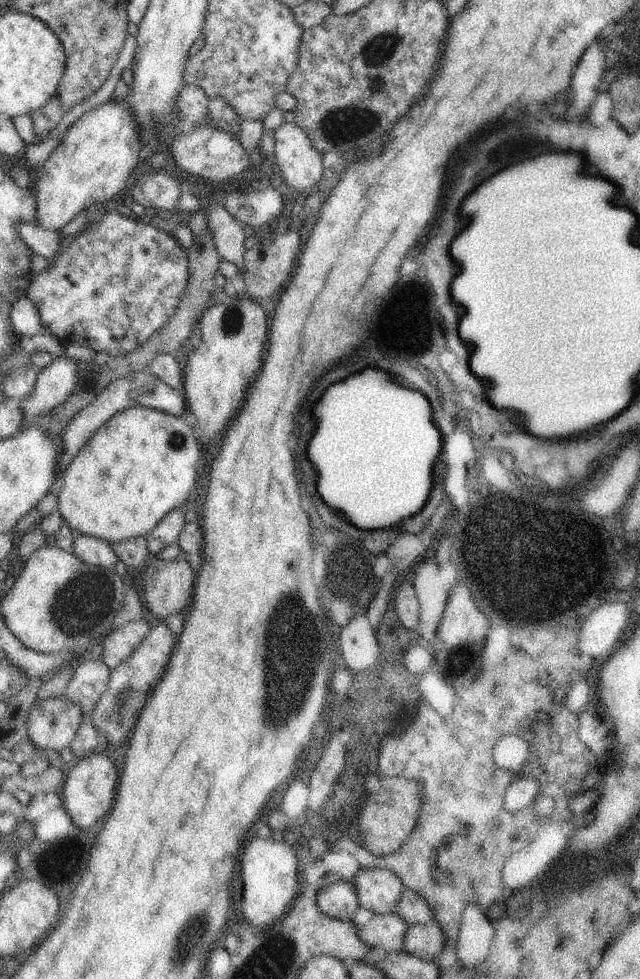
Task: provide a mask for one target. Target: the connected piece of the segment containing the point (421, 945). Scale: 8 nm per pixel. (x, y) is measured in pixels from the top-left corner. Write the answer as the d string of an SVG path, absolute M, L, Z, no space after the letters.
M430 920L405 930L401 950L420 960L430 961L441 953L444 945L445 937L440 925Z

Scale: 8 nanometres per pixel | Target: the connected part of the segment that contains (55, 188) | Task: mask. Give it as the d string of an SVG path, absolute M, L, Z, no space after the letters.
M110 100L85 112L67 130L63 141L54 149L44 166L36 172L33 185L37 200L35 224L44 230L61 233L62 229L66 228L80 213L86 213L93 207L102 211L111 208L112 198L116 198L118 194L123 197L129 194L130 180L137 169L141 145L143 144L139 138L139 127L124 101L116 104Z

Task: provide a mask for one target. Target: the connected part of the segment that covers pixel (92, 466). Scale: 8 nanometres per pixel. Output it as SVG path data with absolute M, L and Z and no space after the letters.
M140 405L122 409L120 412L114 413L93 432L93 435L85 442L83 447L77 452L77 455L70 461L68 468L63 472L63 485L57 496L58 512L60 512L62 518L69 524L68 526L76 535L82 534L96 537L109 544L129 538L147 537L168 512L172 511L174 507L180 506L194 494L194 482L196 482L196 470L194 468L198 458L200 458L200 448L197 445L192 424L187 417L176 416Z

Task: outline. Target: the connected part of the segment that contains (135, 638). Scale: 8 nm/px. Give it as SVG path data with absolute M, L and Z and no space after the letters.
M143 618L130 621L122 628L117 628L104 638L103 652L99 660L114 671L138 648L138 645L142 644L149 635L150 629L149 622Z

